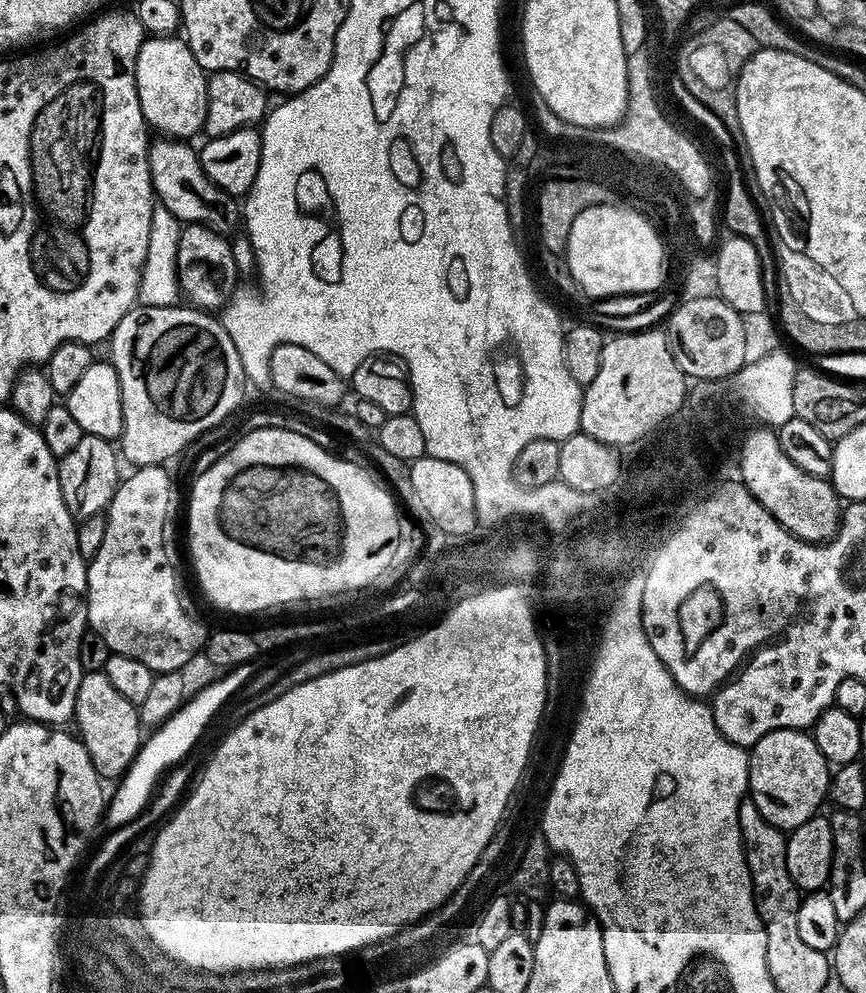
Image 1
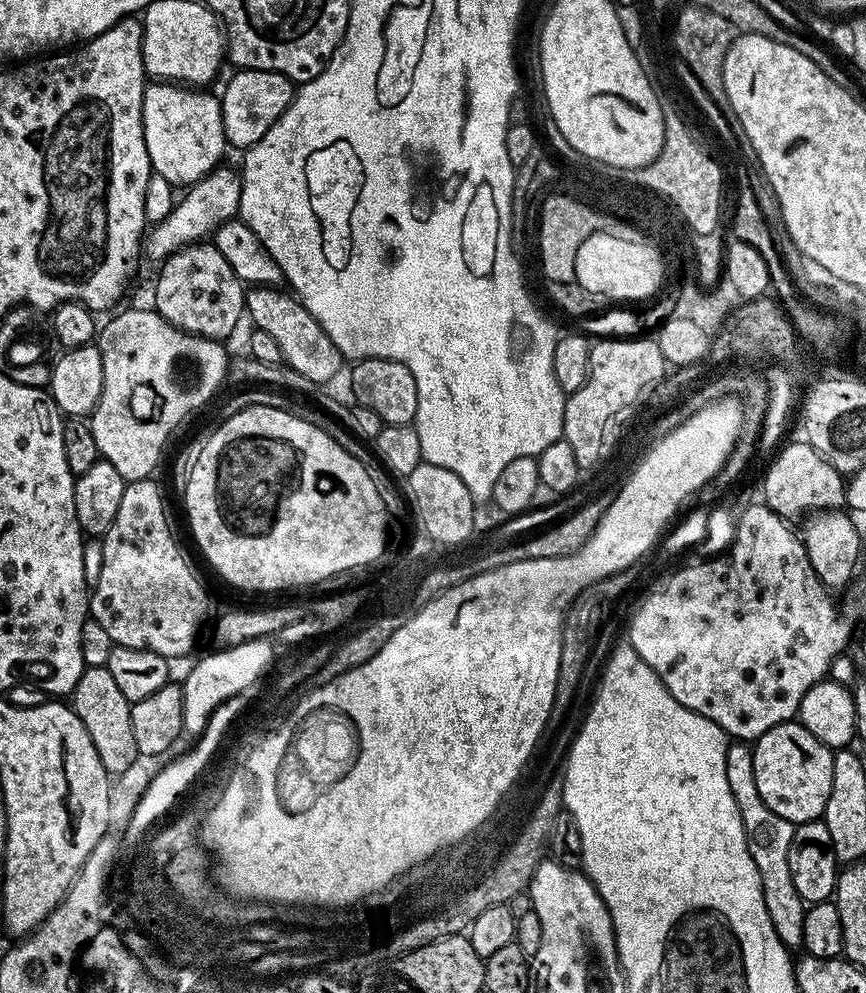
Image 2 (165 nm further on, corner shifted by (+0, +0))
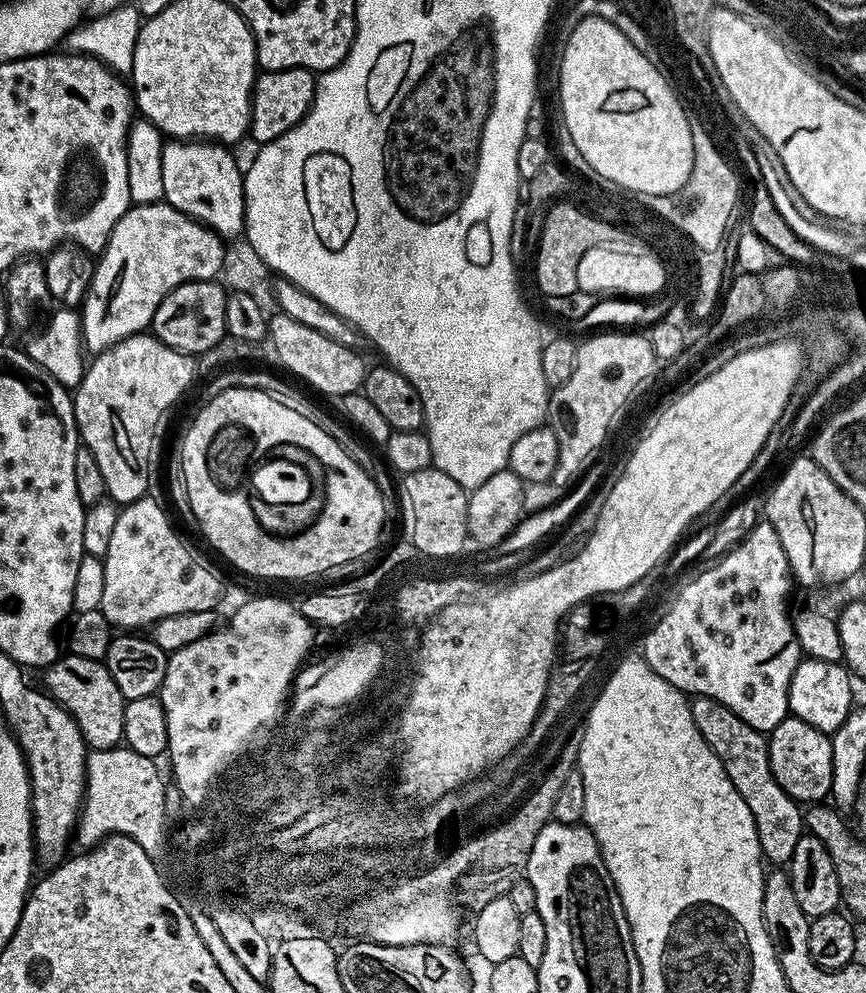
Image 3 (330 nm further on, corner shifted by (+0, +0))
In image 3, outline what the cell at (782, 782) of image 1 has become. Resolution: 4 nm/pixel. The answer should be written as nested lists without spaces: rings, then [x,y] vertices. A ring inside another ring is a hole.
[[[789,715],[778,726],[767,733],[768,753],[770,754],[770,770],[797,802],[820,802],[831,793],[832,775],[834,774],[834,754],[832,753],[832,737],[827,732],[810,726],[810,722],[802,722],[798,717]]]

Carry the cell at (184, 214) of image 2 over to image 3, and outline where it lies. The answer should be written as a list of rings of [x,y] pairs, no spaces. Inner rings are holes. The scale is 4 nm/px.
[[[166,203],[137,204],[129,208],[126,214],[122,214],[118,226],[114,226],[107,246],[99,253],[92,269],[92,281],[80,312],[85,349],[89,353],[99,354],[128,336],[143,333],[151,325],[154,314],[166,294],[186,282],[216,280],[223,270],[225,247],[225,241],[218,233],[198,220],[191,220],[186,214]]]

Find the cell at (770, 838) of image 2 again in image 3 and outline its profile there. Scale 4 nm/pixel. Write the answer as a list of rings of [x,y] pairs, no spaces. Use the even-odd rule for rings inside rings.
[[[697,695],[690,707],[704,741],[722,762],[730,782],[734,782],[734,790],[738,790],[746,806],[750,806],[750,814],[754,814],[761,857],[772,866],[787,865],[794,854],[794,846],[798,846],[798,838],[806,835],[806,825],[801,805],[790,798],[790,794],[786,794],[782,786],[778,786],[770,770],[767,735],[742,722],[742,718],[734,714],[734,710],[722,706],[722,702],[709,696]]]

